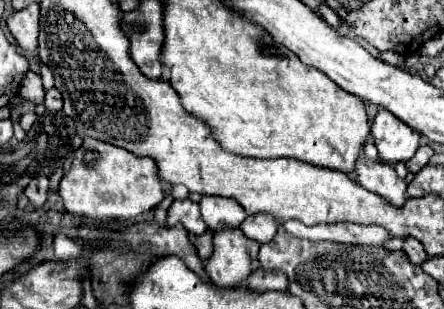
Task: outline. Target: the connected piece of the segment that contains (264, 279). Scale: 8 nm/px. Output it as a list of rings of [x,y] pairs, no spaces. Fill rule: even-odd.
[[[256,270],[252,278],[248,280],[248,290],[252,292],[268,292],[268,290],[286,290],[288,278],[282,272],[266,272],[266,270]]]

